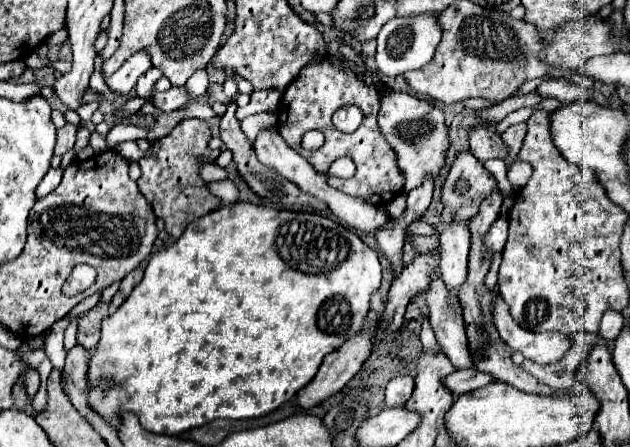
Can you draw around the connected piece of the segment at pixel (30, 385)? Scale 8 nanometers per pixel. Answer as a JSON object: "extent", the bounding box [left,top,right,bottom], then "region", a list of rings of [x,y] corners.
{"extent":[22,368,40,397],"region":[[[31,368],[28,369],[22,374],[25,377],[24,385],[26,391],[28,391],[28,397],[34,397],[38,393],[38,387],[40,387],[40,375],[39,373]]]}

